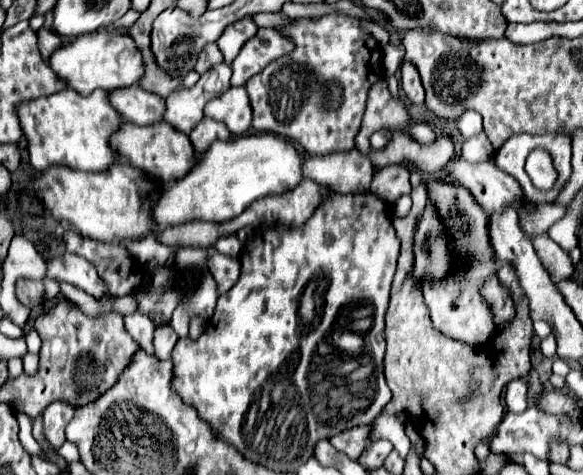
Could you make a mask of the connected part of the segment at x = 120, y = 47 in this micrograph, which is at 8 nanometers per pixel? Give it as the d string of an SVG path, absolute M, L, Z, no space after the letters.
M105 29L83 35L71 45L57 49L49 59L49 65L61 79L69 83L71 89L75 89L81 95L89 95L95 89L113 91L131 87L133 83L139 83L141 77L145 75L143 55L139 53L135 41L129 35L117 35Z

